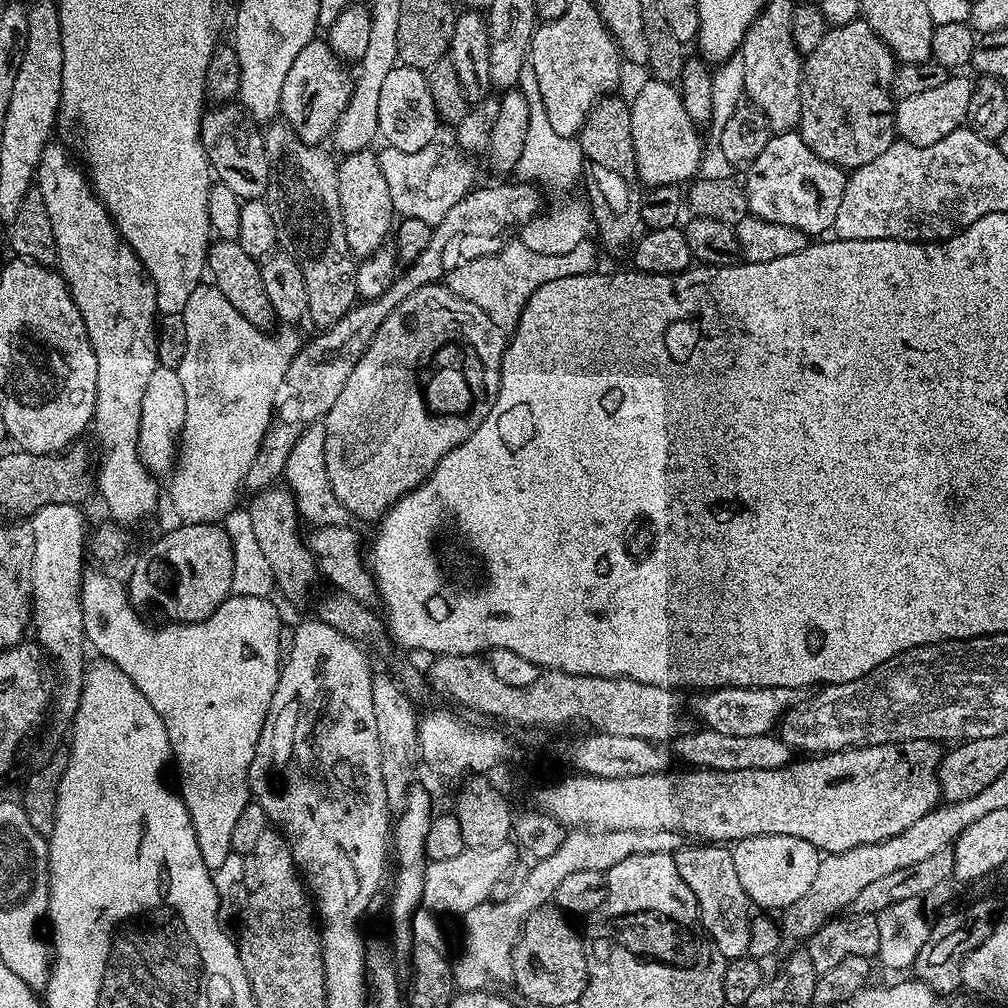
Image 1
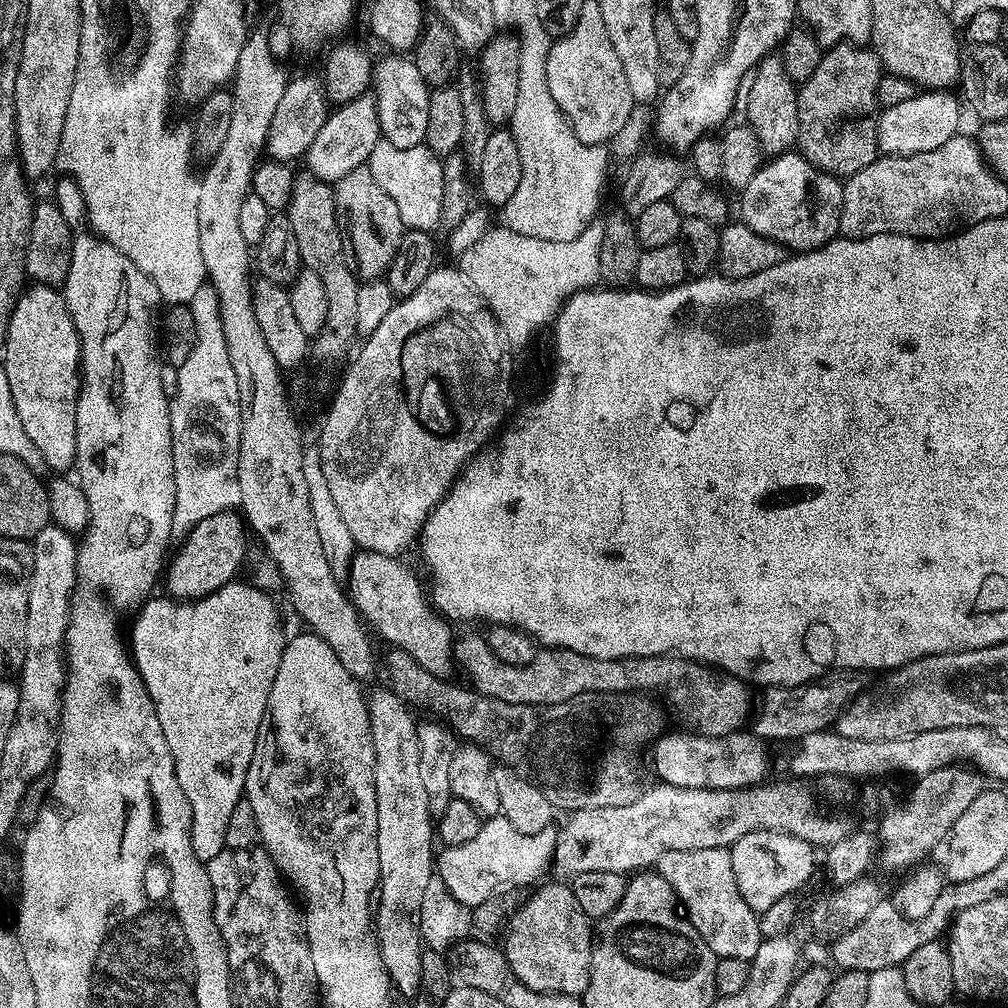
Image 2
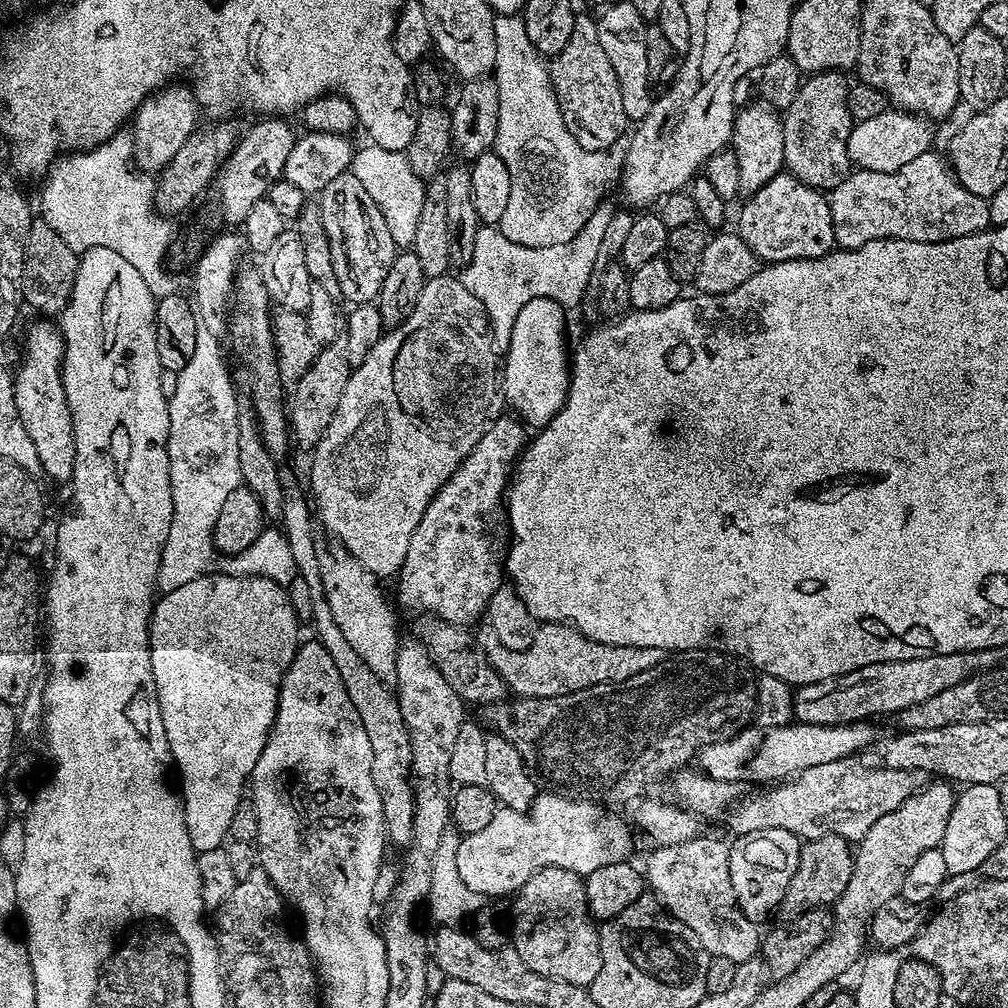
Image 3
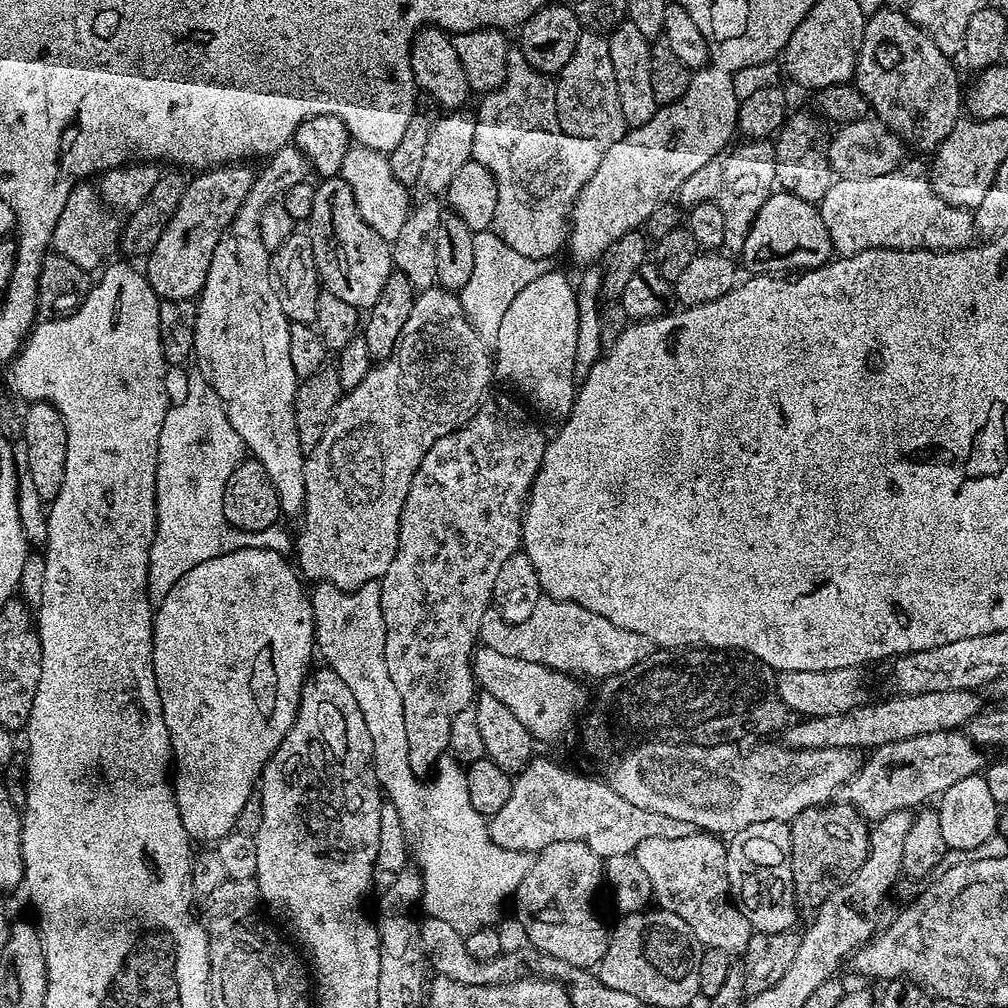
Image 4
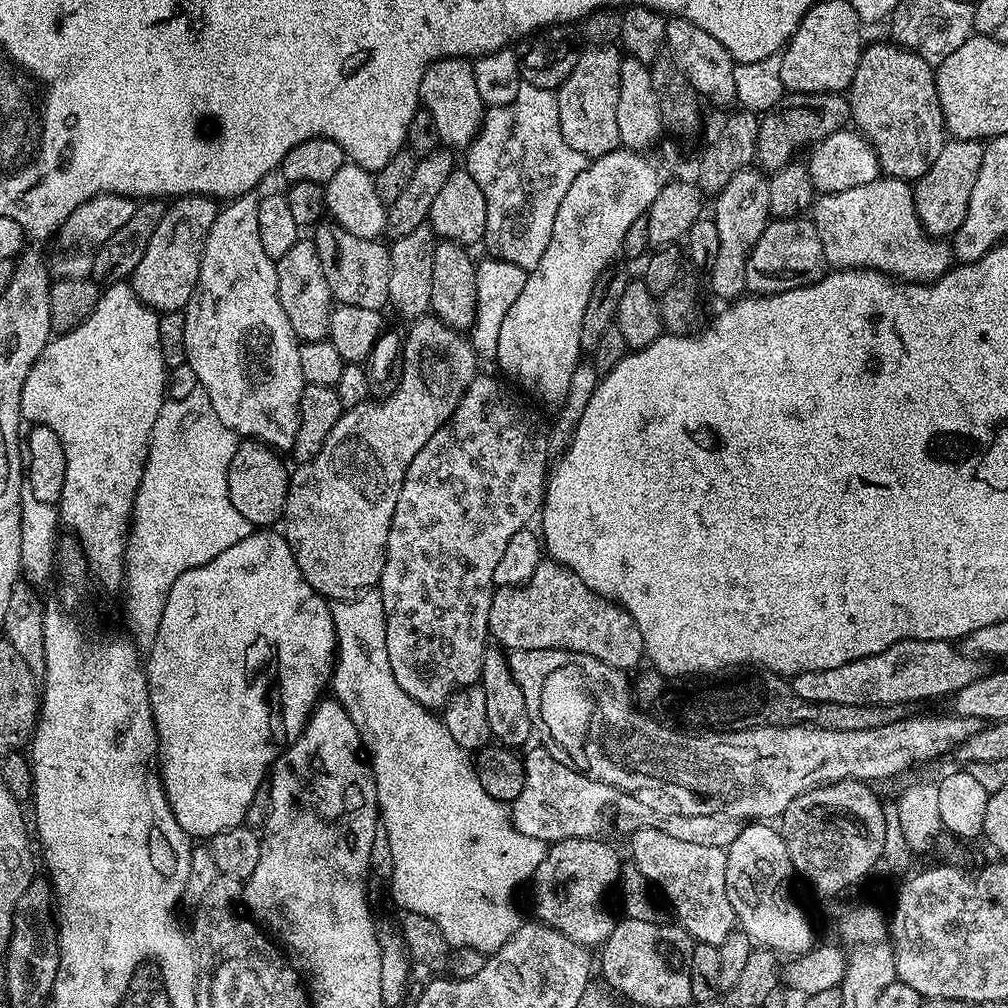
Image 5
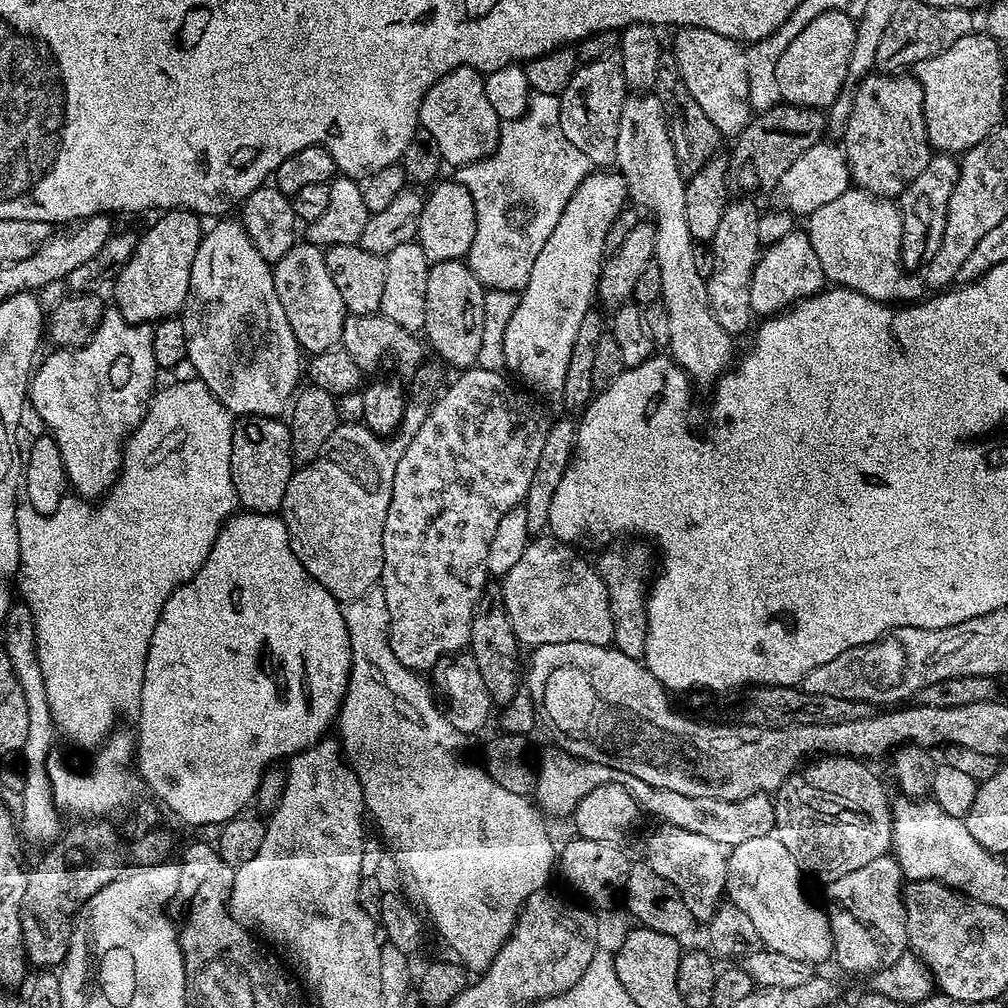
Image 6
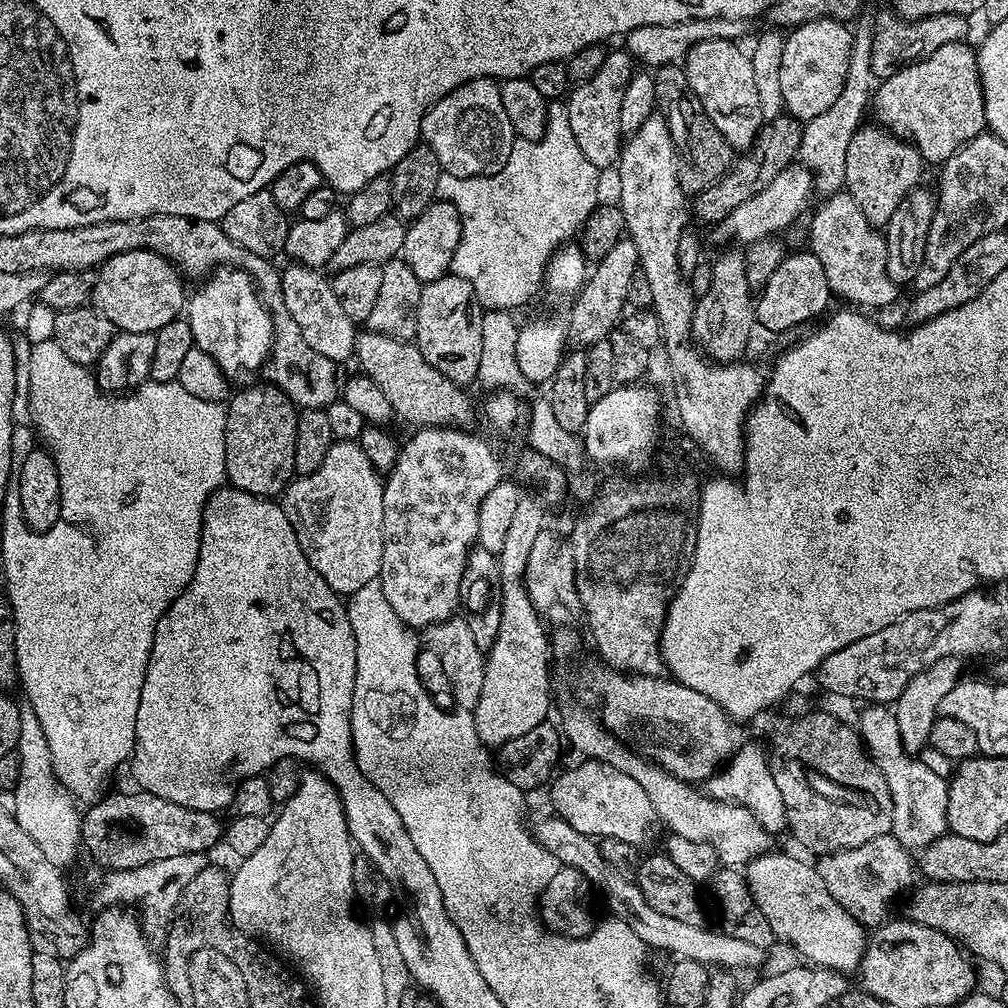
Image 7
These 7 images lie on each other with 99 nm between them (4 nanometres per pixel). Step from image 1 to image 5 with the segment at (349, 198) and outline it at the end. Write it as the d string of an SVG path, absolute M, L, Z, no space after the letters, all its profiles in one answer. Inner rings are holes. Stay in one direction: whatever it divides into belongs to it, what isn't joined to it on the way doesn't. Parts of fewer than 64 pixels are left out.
M321 222L315 225L315 232L322 274L326 274L326 286L330 286L333 301L380 312L388 304L390 290L389 245L380 240L358 238L358 234L350 234L350 230L335 222Z

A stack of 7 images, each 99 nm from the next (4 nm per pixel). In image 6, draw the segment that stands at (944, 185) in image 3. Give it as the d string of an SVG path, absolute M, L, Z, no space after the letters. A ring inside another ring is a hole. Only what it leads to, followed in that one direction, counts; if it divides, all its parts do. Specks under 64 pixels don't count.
M852 186L834 202L818 206L808 215L806 224L810 246L814 246L818 262L822 262L825 281L896 306L919 301L925 295L923 275L901 265L902 214L891 199L877 198Z

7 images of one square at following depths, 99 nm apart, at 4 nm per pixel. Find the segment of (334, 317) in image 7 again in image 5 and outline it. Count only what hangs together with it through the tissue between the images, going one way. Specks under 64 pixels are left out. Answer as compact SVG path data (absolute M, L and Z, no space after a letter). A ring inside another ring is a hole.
M301 238L282 254L282 258L276 261L276 273L278 274L278 298L282 302L282 310L286 310L286 318L290 318L290 326L294 330L297 341L314 342L323 340L328 335L330 326L330 314L334 307L332 291L326 286L326 274L322 274L322 262L318 258L318 250L311 239Z

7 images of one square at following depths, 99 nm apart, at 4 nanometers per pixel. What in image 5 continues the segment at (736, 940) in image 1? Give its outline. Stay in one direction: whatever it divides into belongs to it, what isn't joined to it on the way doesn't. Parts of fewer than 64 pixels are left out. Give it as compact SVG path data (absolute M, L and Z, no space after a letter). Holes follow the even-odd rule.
M638 828L631 835L631 863L642 870L649 884L659 889L662 896L664 891L663 899L672 903L680 927L692 935L693 941L702 944L719 946L726 942L728 935L738 928L726 894L727 851L682 842L682 838L670 838L670 834L660 828Z

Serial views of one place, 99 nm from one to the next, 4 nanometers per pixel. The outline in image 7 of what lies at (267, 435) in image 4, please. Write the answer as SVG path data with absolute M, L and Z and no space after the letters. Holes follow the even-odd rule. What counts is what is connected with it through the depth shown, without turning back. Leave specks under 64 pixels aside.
M225 266L215 269L201 284L186 300L193 345L205 351L228 378L261 371L272 355L272 314L260 299L252 275L243 268Z

